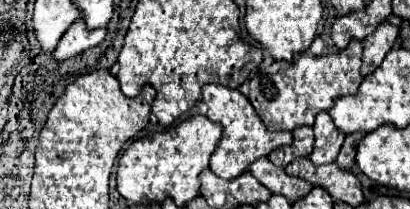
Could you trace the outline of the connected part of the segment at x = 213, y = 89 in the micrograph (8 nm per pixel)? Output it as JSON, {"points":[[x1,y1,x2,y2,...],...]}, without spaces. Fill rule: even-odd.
{"points":[[208,84,202,88,202,100,208,104,206,116,214,122,220,122,224,128,222,140,210,158,210,170,224,180,234,180,236,176,246,172,250,164,256,162,258,158,268,156,272,150,280,146,292,144,292,132,268,132,262,120,256,116,248,98,242,96,238,90,232,90,220,84]]}

